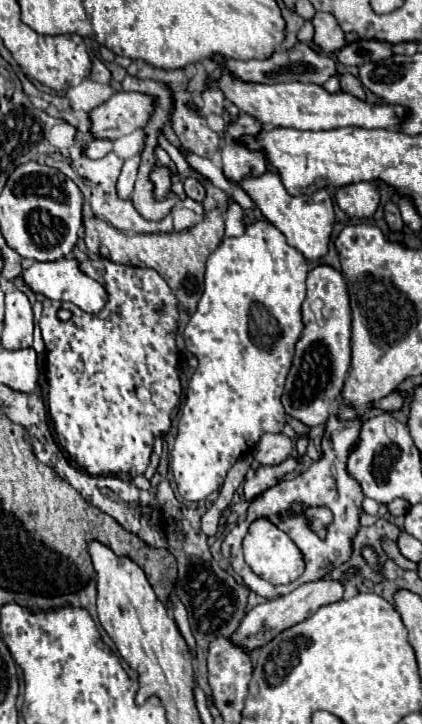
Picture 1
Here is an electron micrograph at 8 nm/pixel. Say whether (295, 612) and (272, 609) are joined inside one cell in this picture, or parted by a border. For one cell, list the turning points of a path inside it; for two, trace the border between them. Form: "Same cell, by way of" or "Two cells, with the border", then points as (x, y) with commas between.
Same cell, by way of (287, 614)

